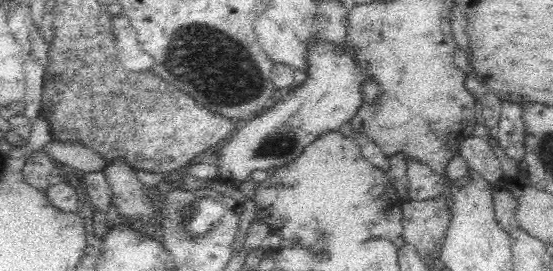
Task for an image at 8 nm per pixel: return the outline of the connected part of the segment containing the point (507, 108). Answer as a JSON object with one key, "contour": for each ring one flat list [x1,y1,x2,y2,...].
{"contour":[[503,101,498,126,494,130,501,149,518,163,525,158,525,124,521,109,518,102]]}

